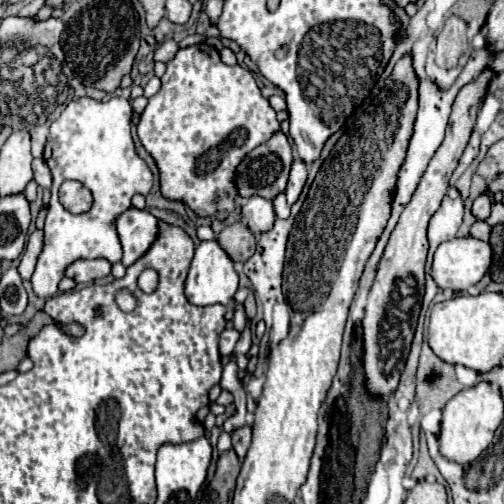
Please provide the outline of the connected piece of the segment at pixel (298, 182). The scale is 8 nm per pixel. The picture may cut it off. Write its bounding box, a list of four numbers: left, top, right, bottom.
[286,158,308,204]

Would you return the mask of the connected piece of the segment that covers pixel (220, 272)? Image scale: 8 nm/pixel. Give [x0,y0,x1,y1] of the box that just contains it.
[184,240,238,308]

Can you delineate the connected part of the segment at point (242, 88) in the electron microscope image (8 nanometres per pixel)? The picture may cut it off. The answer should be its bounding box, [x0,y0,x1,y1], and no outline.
[138,44,280,220]

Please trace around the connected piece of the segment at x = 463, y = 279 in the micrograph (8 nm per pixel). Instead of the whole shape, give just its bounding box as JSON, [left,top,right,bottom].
[430,238,492,292]

